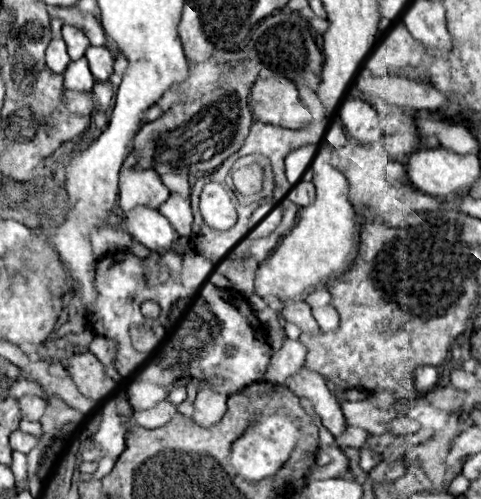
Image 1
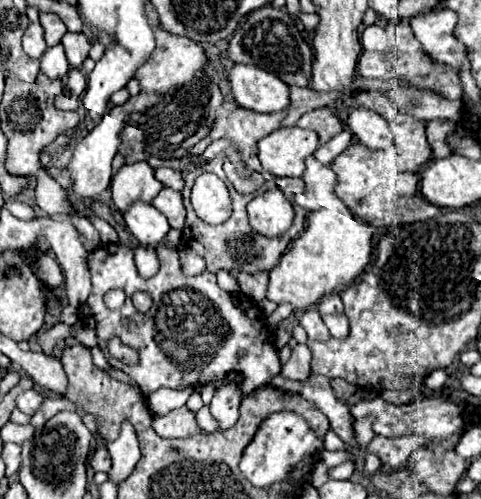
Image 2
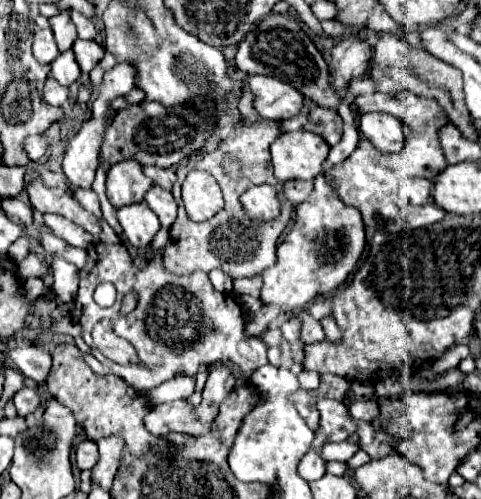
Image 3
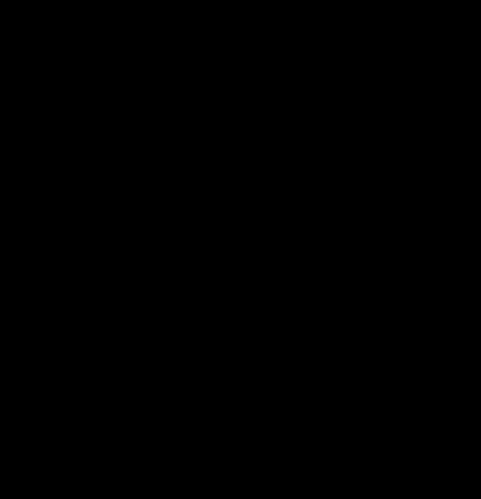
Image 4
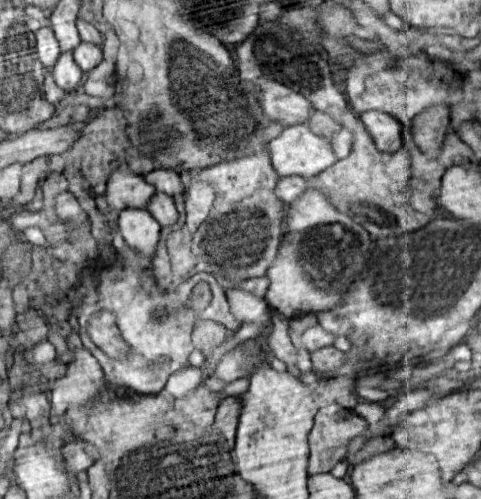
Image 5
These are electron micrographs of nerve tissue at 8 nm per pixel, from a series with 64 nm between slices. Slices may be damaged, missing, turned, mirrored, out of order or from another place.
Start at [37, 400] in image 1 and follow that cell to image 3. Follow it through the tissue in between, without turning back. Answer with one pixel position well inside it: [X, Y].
[27, 400]

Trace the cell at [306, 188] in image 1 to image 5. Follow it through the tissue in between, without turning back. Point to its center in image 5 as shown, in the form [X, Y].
[288, 188]

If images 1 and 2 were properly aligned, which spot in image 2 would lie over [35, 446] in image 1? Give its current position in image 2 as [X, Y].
[25, 437]

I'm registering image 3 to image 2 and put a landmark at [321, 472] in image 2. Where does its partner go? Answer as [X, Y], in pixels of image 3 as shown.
[311, 467]

